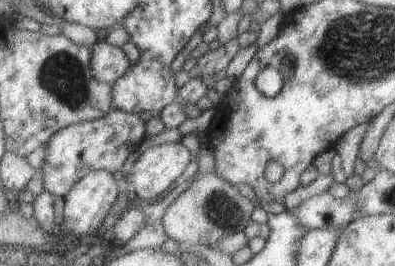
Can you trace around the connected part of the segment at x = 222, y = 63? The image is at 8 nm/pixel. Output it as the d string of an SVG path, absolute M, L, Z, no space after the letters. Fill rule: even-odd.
M236 37L215 50L207 51L198 59L192 71L197 77L216 75L216 73L228 69L228 65L232 63L232 59L236 57L236 53L240 49L243 49L243 47L239 42L239 38Z

